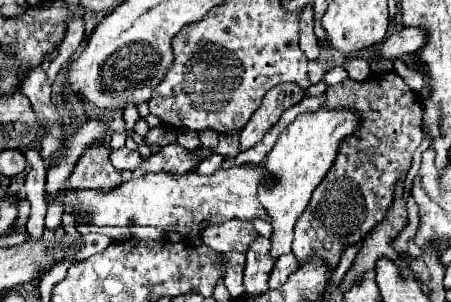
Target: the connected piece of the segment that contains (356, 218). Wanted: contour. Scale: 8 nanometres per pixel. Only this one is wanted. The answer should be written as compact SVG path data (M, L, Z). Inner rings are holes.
M394 71L372 73L366 81L344 79L342 83L328 87L326 89L326 107L356 109L362 117L362 129L356 131L352 137L348 137L342 143L332 169L328 171L324 181L314 191L306 211L298 217L296 227L294 227L292 253L296 255L298 265L304 265L312 257L320 257L322 261L326 261L326 265L330 265L330 281L332 281L332 273L334 273L344 249L360 243L370 233L370 229L374 225L378 225L384 219L384 215L388 213L388 209L394 201L394 185L396 185L398 177L410 169L412 153L420 145L424 133L422 133L422 99Z

